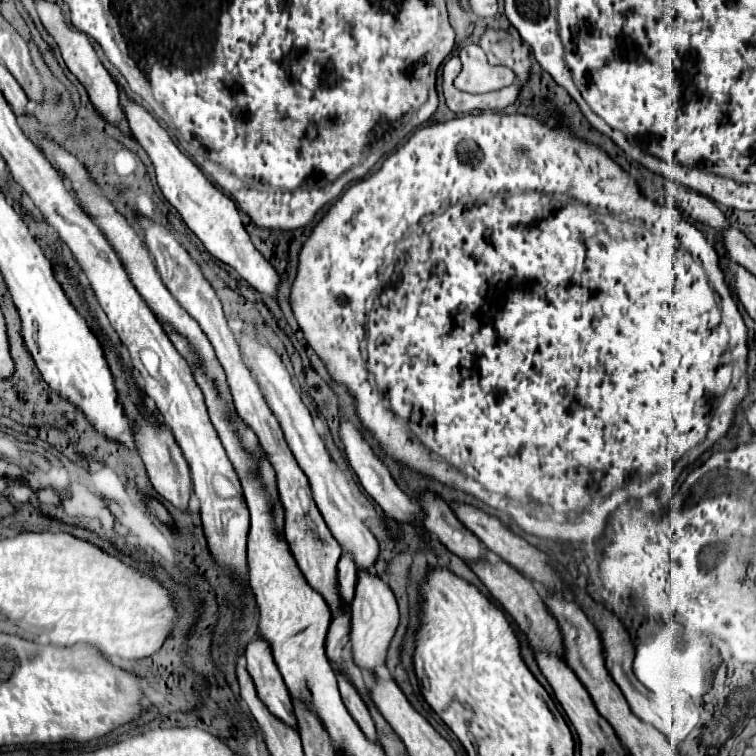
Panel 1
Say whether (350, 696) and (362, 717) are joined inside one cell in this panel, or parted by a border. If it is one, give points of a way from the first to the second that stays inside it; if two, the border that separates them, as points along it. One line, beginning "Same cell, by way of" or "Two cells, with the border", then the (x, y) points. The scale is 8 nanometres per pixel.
Same cell, by way of (354, 707)

